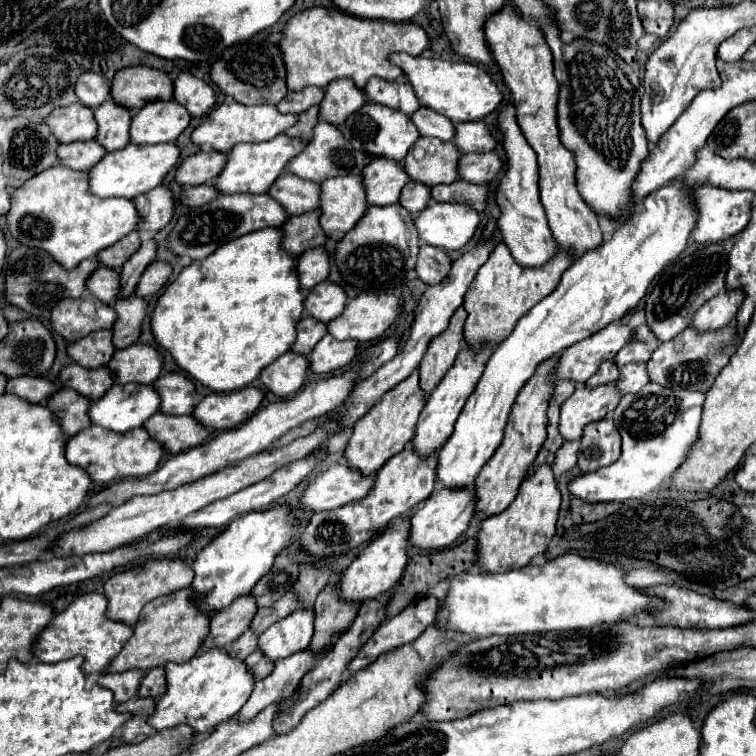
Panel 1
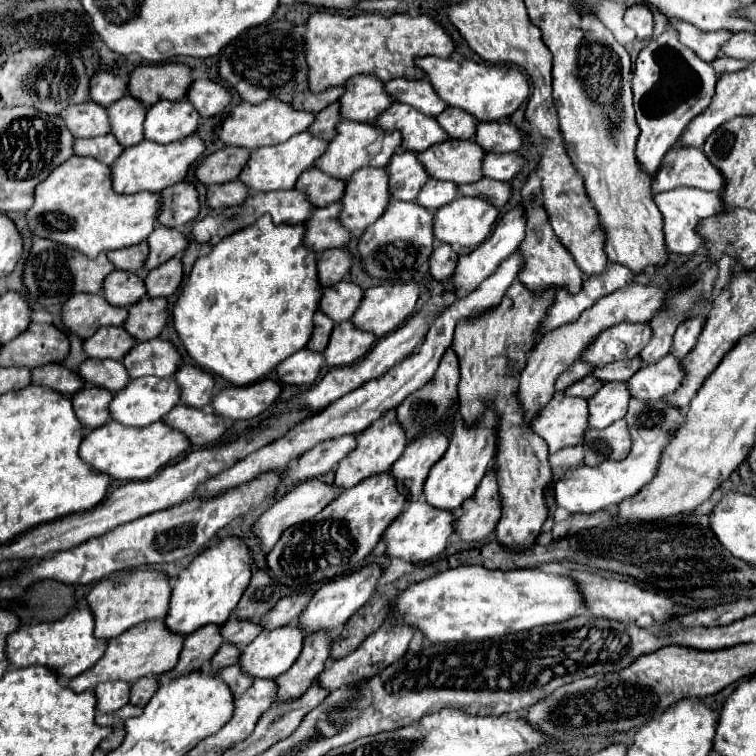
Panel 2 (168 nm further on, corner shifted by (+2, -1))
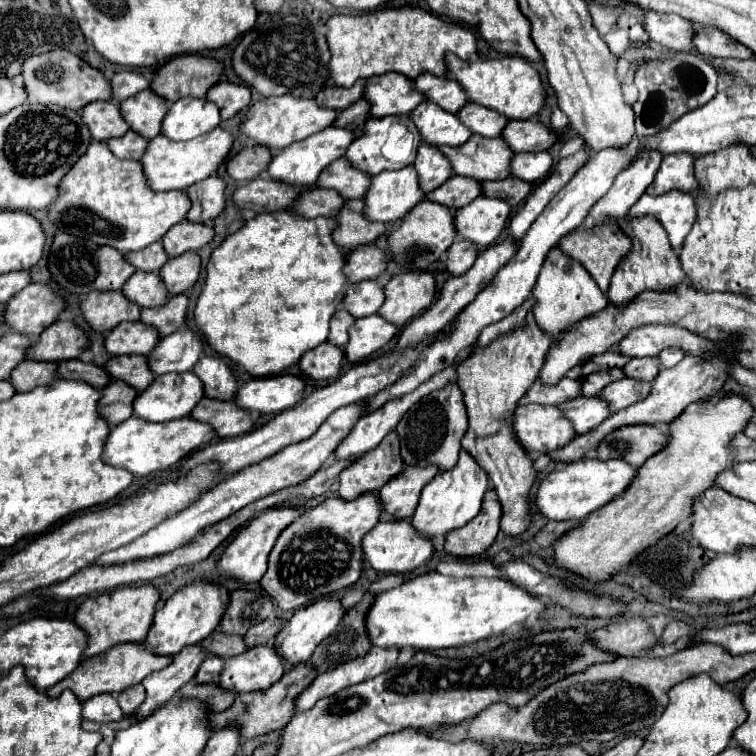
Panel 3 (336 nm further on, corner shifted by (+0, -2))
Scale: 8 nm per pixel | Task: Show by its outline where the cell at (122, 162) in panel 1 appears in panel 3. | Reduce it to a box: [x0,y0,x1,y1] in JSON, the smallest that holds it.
[140,128,234,192]

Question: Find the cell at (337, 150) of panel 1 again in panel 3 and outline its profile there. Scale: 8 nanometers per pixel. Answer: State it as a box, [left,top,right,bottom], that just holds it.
[344,114,420,174]

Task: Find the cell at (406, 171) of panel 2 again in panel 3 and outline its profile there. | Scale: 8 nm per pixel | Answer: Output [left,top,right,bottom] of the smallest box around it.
[414,144,452,192]

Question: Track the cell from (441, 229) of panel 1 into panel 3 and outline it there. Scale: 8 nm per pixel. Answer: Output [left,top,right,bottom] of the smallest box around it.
[454,196,510,248]

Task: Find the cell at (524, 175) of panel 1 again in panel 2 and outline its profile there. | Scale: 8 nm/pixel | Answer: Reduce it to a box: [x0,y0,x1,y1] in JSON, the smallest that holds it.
[520,201,584,295]

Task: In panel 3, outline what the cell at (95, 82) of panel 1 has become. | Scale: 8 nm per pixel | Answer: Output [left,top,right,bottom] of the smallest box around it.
[110,70,150,102]

